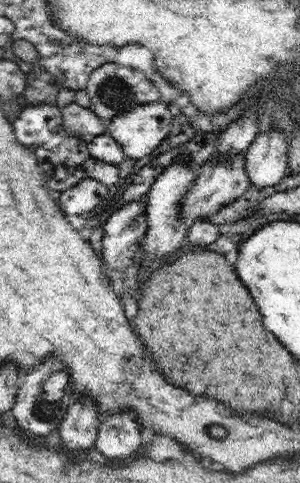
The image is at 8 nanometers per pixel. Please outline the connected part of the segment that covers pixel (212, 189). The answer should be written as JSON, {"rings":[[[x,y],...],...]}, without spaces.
{"rings":[[[212,154],[201,166],[194,184],[184,194],[184,201],[180,209],[181,218],[189,224],[194,220],[207,220],[224,205],[236,201],[251,185],[246,169],[245,159],[242,154]]]}

